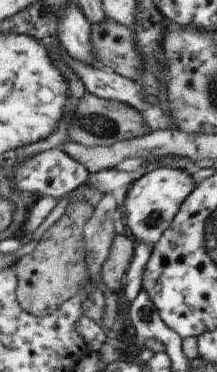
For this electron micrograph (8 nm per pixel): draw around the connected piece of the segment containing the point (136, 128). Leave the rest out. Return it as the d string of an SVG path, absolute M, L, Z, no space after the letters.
M89 92L80 99L74 115L74 121L68 129L70 141L85 145L86 147L110 146L119 140L128 140L146 135L150 131L142 114L128 104L99 98Z

